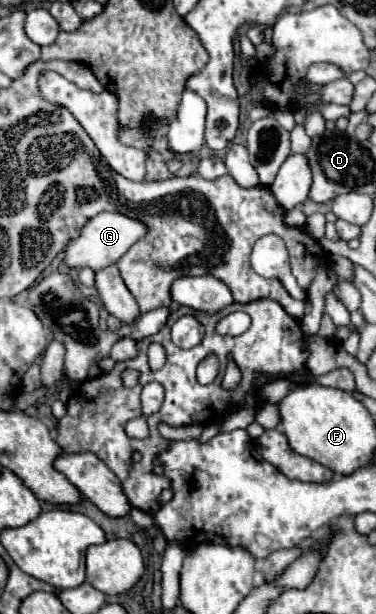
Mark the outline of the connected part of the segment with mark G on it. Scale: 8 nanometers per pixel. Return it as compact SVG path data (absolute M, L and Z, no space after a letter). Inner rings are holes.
M100 213L92 217L80 235L66 245L64 261L70 267L90 267L94 271L104 269L116 263L136 241L140 241L140 237L144 237L144 233L148 233L148 227L138 219L126 217L122 213Z

